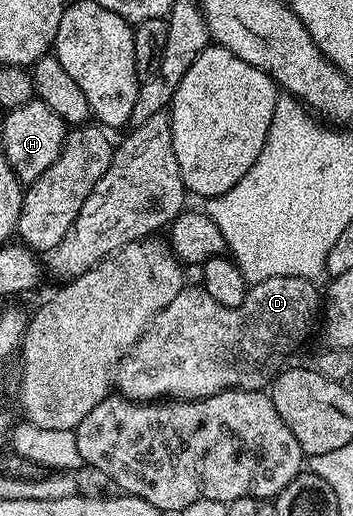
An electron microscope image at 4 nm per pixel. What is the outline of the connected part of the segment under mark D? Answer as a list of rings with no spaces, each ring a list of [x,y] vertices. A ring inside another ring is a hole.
[[[277,275],[271,279],[265,279],[253,284],[247,290],[244,301],[235,307],[220,305],[220,301],[212,301],[208,293],[199,287],[183,286],[180,293],[176,293],[175,299],[170,304],[164,305],[160,313],[154,315],[152,322],[146,327],[146,332],[136,341],[136,345],[130,348],[125,359],[118,365],[116,372],[116,391],[123,399],[132,399],[136,403],[153,403],[155,401],[177,401],[180,399],[203,399],[212,397],[221,391],[260,391],[273,380],[279,371],[283,370],[286,358],[305,341],[314,327],[314,318],[320,315],[320,291],[314,288],[315,284],[304,277],[288,277]]]

